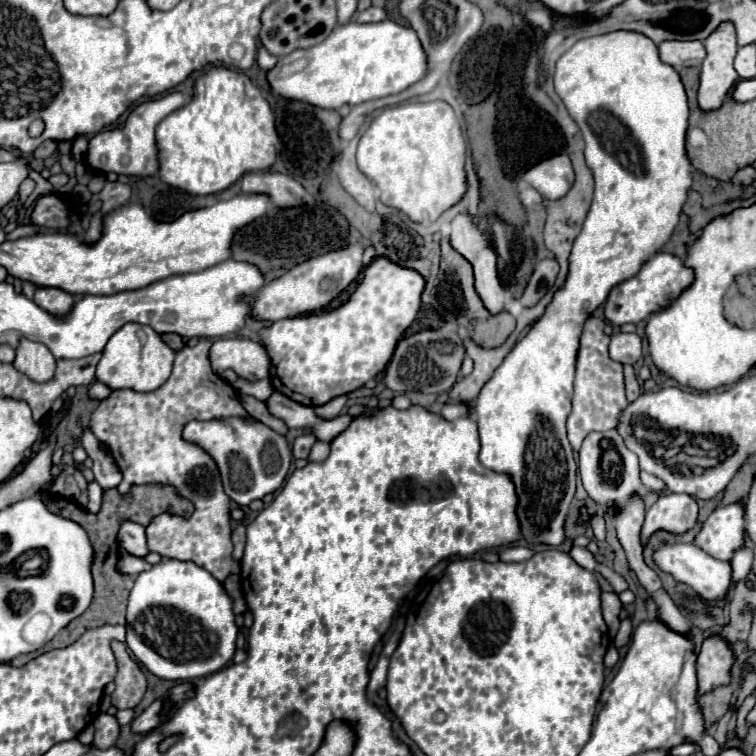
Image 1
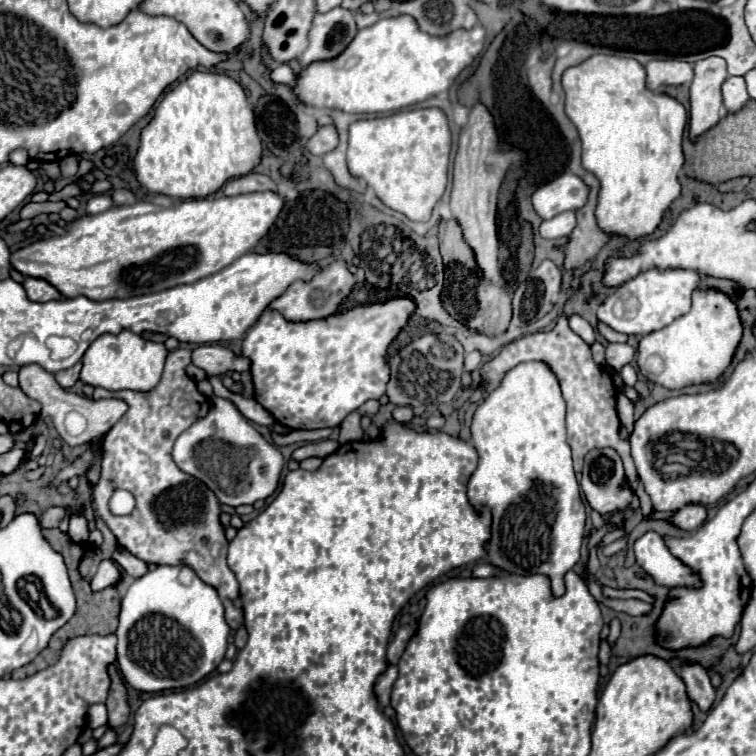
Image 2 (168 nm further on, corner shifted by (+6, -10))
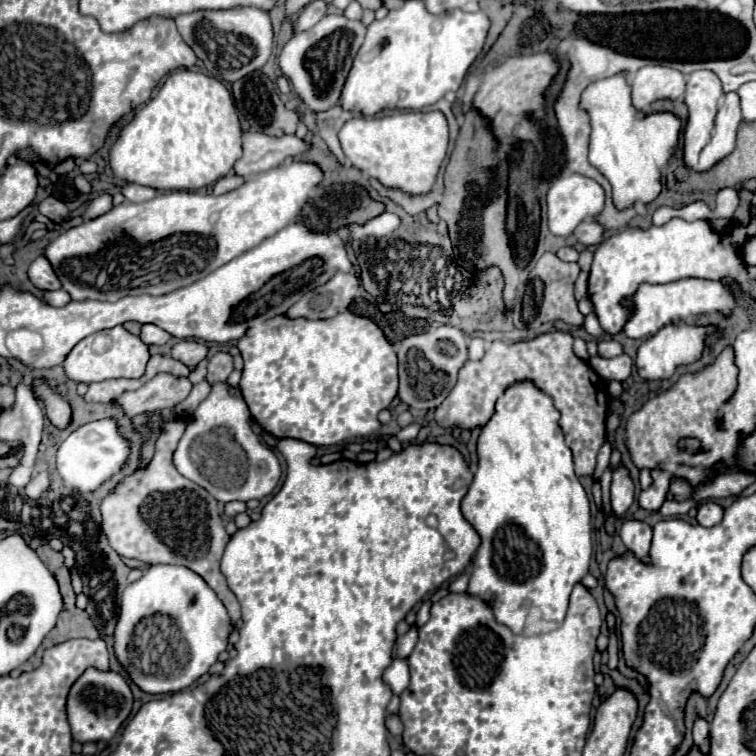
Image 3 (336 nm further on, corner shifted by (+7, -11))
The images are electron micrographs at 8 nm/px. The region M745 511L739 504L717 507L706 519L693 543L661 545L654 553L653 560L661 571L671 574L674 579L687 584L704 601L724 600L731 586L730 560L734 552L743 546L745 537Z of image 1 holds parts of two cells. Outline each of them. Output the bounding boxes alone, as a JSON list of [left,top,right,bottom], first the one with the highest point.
[[693,502,745,561],[653,543,732,601]]

